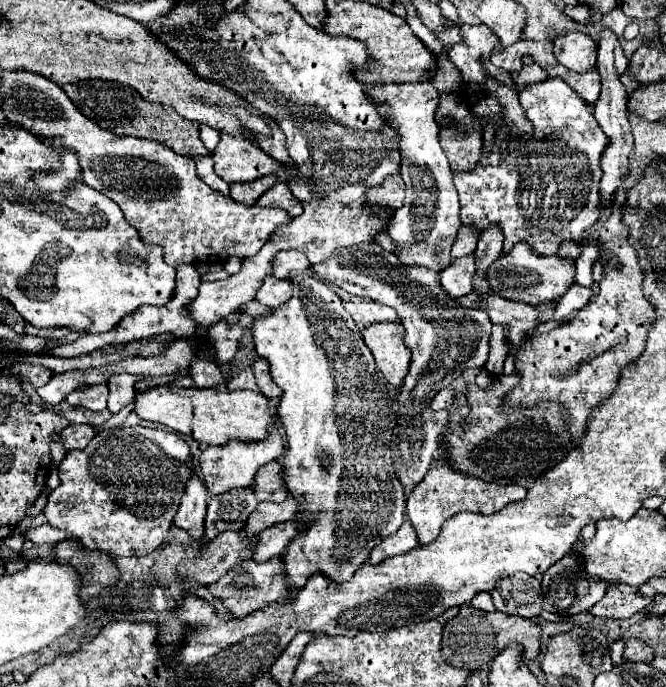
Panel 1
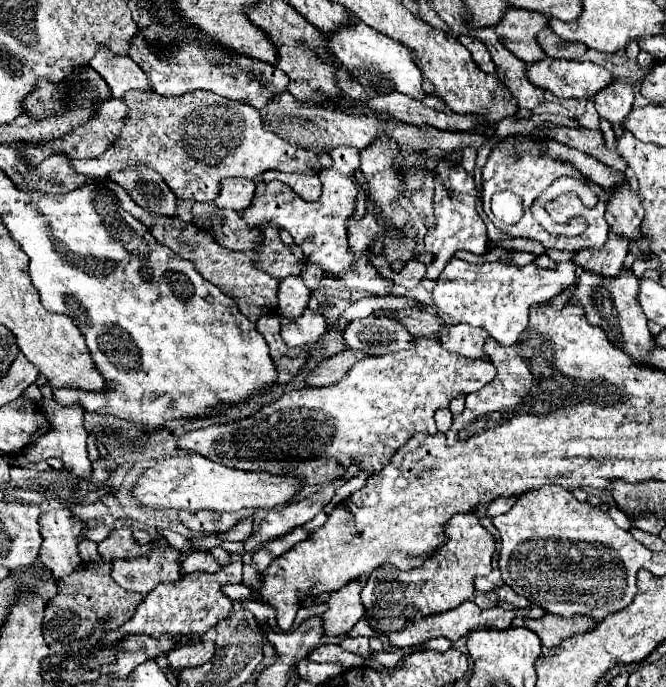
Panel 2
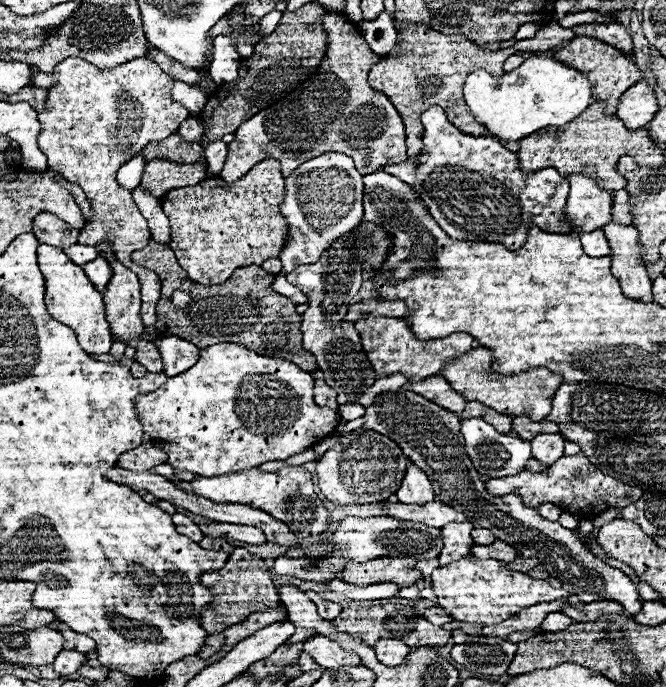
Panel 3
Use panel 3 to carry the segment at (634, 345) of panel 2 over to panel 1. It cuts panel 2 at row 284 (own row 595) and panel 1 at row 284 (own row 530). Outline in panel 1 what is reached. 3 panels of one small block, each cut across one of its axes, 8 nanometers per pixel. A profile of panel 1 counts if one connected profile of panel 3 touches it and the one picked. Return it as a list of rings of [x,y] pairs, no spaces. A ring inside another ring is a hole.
[[[518,244],[518,248],[510,252],[510,256],[500,256],[488,270],[492,292],[496,294],[500,292],[500,296],[508,300],[526,302],[532,306],[556,302],[574,284],[574,276],[576,276],[576,266],[572,258],[562,258],[560,254],[538,256],[538,252],[530,252],[526,244]]]

